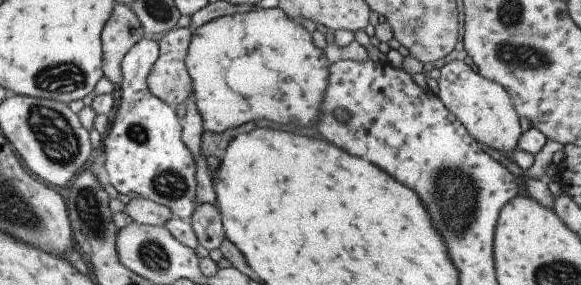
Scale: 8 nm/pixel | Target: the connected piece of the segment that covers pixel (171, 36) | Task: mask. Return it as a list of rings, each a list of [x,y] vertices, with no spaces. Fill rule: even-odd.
[[[174,28],[162,35],[158,44],[158,57],[146,77],[150,93],[174,109],[191,94],[191,81],[184,65],[192,31]]]

